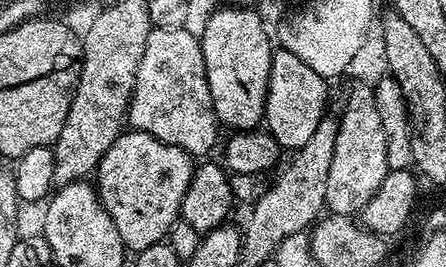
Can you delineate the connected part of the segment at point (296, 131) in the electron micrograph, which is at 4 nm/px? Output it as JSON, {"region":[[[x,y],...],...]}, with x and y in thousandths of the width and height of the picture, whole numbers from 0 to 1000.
{"region":[[[623,176],[608,217],[608,277],[599,322],[592,476],[617,517],[632,562],[664,562],[688,547],[697,502],[715,487],[715,457],[731,446],[729,386],[738,375],[733,300],[697,262],[677,221],[635,176]]]}

